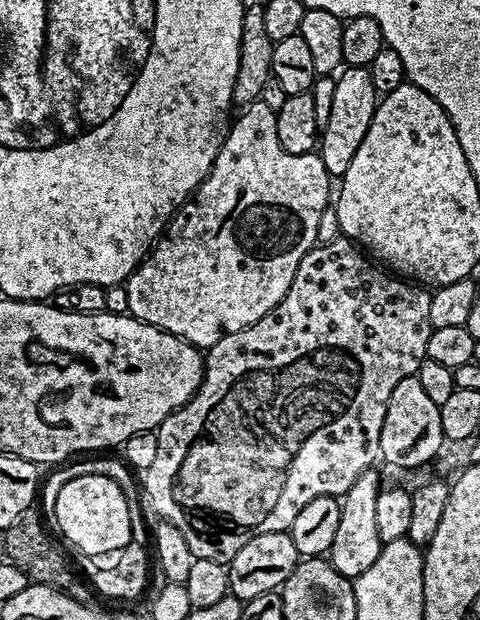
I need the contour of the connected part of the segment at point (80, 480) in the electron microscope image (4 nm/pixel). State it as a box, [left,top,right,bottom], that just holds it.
[56,472,132,556]

